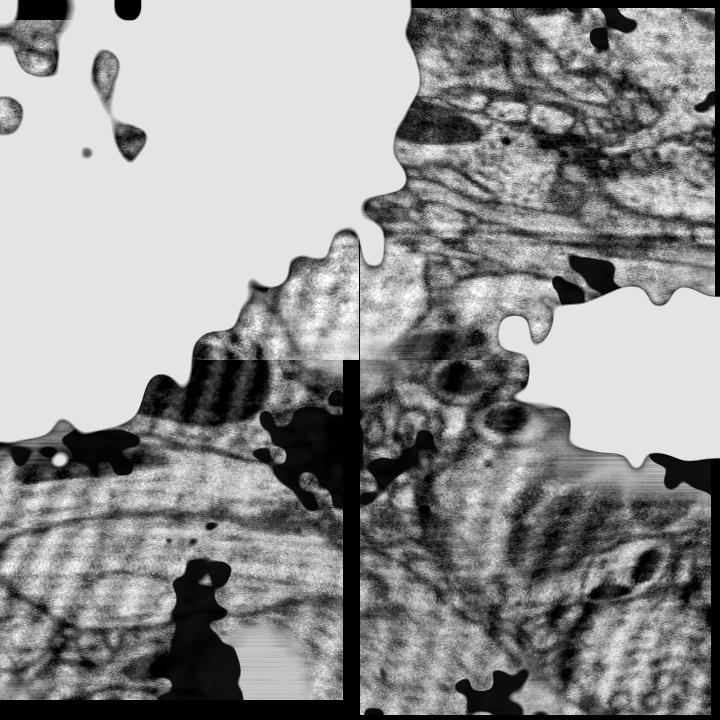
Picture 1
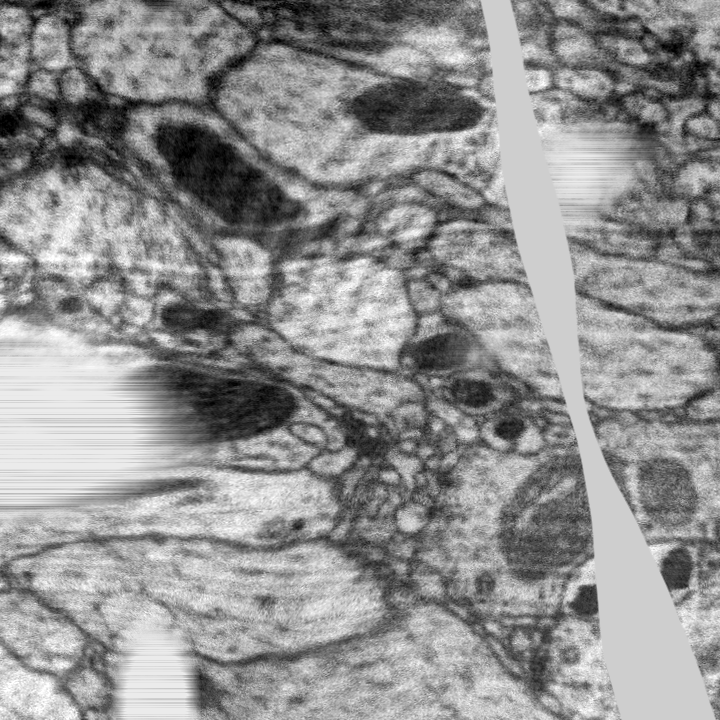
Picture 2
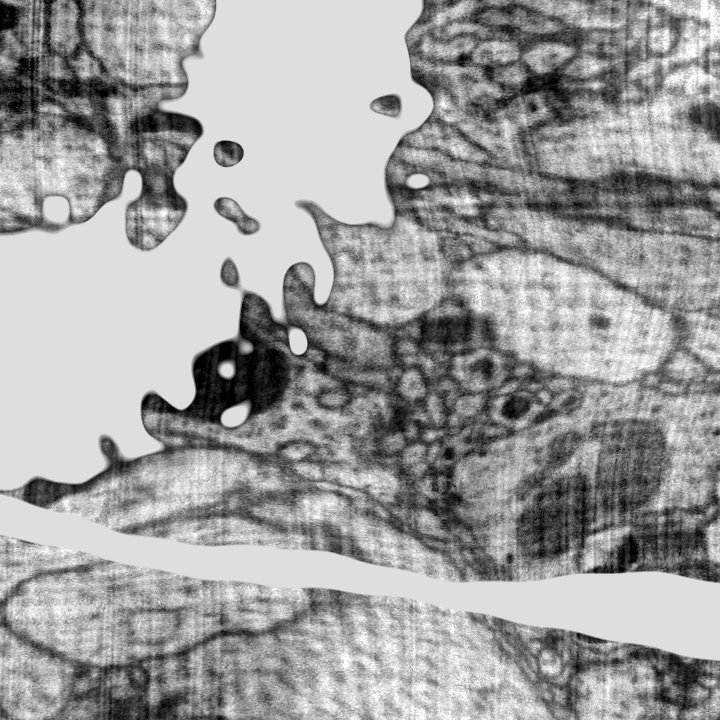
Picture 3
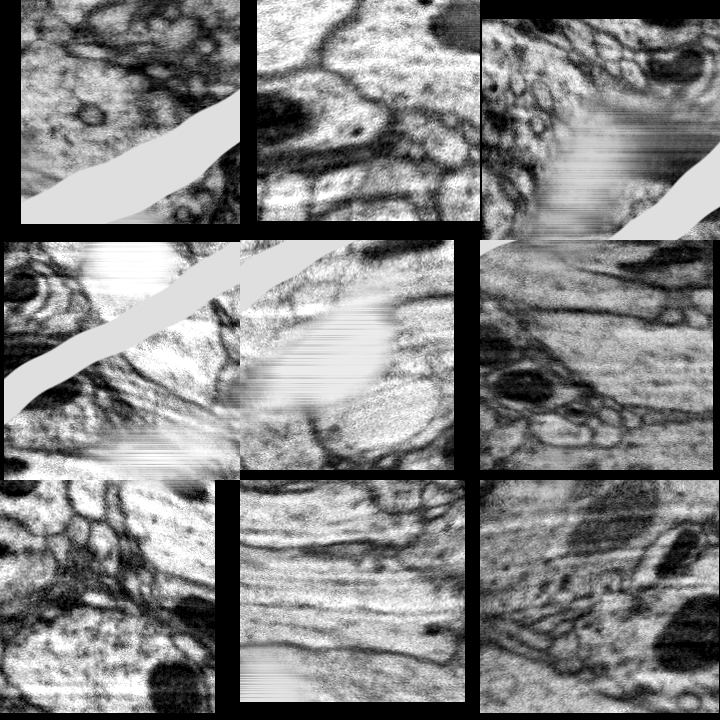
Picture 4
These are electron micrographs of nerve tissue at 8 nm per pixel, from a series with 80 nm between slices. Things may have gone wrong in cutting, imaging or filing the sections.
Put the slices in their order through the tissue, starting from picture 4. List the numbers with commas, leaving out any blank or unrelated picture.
4, 2, 1, 3

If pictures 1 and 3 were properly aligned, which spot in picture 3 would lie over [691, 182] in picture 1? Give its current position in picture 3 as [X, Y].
[709, 125]

